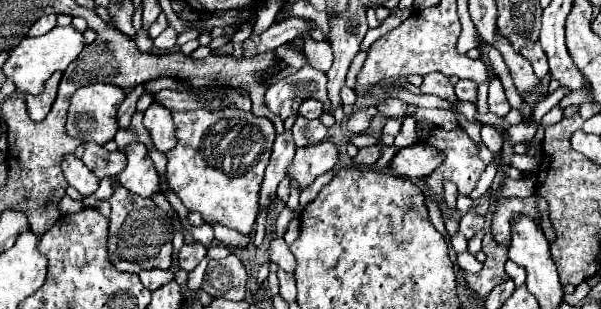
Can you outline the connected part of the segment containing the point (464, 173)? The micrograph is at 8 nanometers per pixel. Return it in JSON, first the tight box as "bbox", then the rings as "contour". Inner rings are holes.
{"bbox":[425,128,485,198],"contour":[[[435,128],[427,142],[445,154],[443,164],[425,178],[429,192],[439,198],[443,180],[451,180],[453,184],[457,184],[459,194],[471,194],[485,170],[485,164],[479,158],[479,148],[463,132],[463,128],[451,132]]]}

